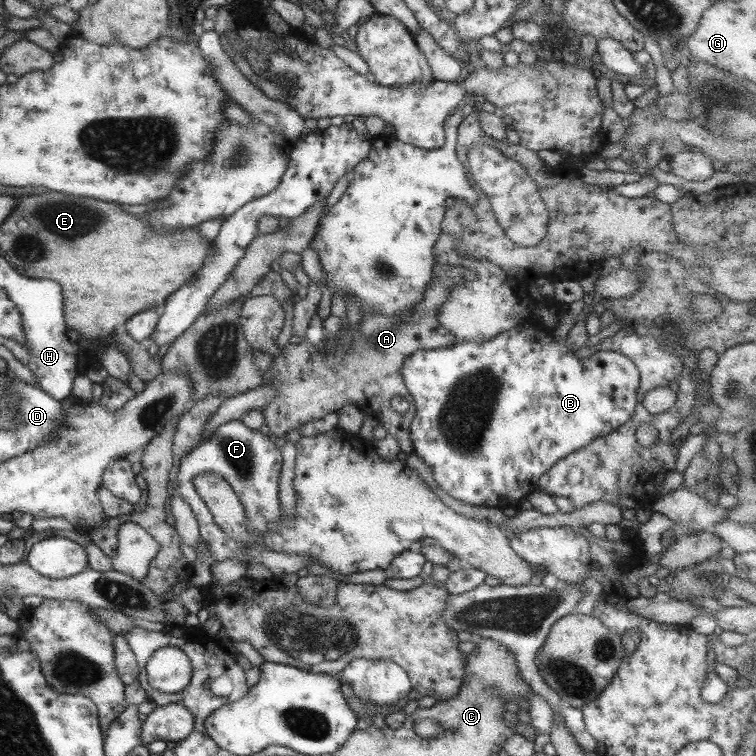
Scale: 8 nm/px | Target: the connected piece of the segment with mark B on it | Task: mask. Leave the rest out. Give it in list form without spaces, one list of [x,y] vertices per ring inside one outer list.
[[[527,318],[521,320],[511,330],[502,332],[489,340],[483,342],[459,341],[447,348],[419,350],[412,352],[403,361],[399,372],[407,392],[411,395],[411,403],[414,405],[414,415],[408,428],[412,453],[431,470],[437,486],[451,498],[474,507],[497,507],[511,510],[527,498],[533,490],[536,490],[537,480],[547,472],[548,468],[551,468],[552,464],[555,464],[556,460],[589,444],[601,435],[613,432],[631,418],[638,397],[636,390],[639,382],[638,370],[633,362],[626,356],[611,351],[602,351],[593,359],[579,359],[571,349],[565,347],[563,340],[554,339],[551,331],[552,329],[545,327],[539,320]]]

